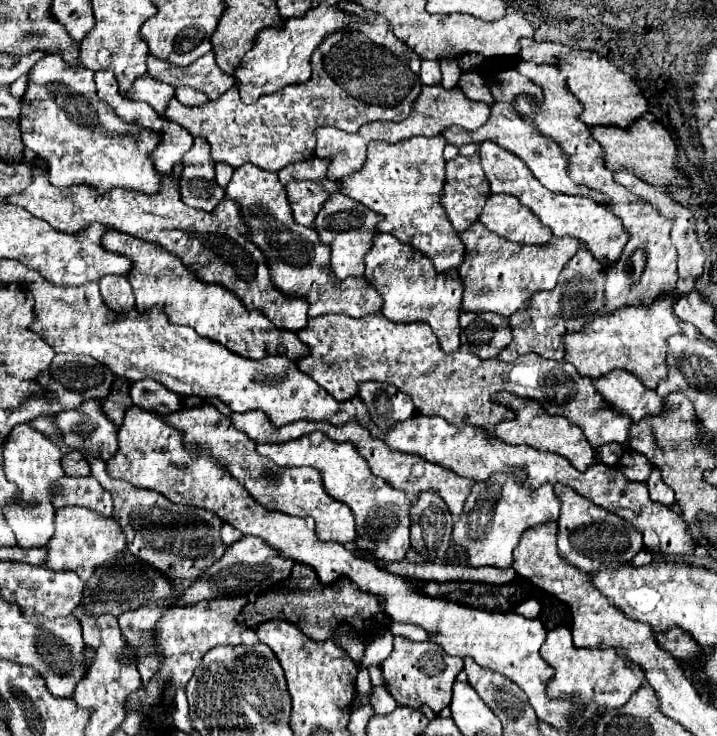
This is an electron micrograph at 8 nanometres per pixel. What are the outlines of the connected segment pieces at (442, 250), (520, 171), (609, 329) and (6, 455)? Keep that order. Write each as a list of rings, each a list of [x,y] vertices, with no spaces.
[[[441,136],[435,138],[411,138],[401,140],[397,144],[389,144],[383,140],[373,140],[367,146],[367,158],[361,170],[351,172],[337,180],[343,196],[361,202],[369,210],[383,216],[381,232],[395,234],[401,242],[419,248],[427,254],[439,272],[447,268],[457,268],[463,262],[463,242],[459,234],[451,228],[441,204],[439,192],[445,176],[445,160],[443,148],[445,140]]]
[[[491,140],[479,144],[479,158],[481,158],[483,172],[491,184],[491,194],[503,192],[503,194],[515,196],[523,206],[527,206],[541,220],[541,224],[549,226],[555,236],[567,234],[581,240],[601,264],[613,264],[621,256],[623,246],[627,244],[627,230],[617,220],[617,216],[613,216],[607,210],[607,206],[595,202],[593,198],[569,196],[569,194],[559,194],[559,192],[551,192],[543,188],[539,180],[531,176],[527,166],[517,156],[503,150],[501,146],[495,146],[495,142]]]
[[[661,296],[649,308],[645,308],[645,306],[625,306],[621,310],[613,312],[613,314],[597,316],[593,322],[589,322],[587,326],[583,326],[577,332],[567,332],[563,336],[565,362],[573,364],[581,376],[599,378],[599,376],[603,376],[603,374],[619,368],[619,370],[625,370],[625,372],[635,374],[647,388],[651,388],[651,390],[657,388],[657,382],[663,376],[667,376],[667,364],[665,364],[665,356],[667,356],[667,336],[679,332],[677,316],[671,310],[673,300],[675,300],[675,296]]]
[[[19,424],[11,430],[3,444],[3,468],[7,480],[17,484],[19,502],[7,504],[3,508],[5,520],[17,536],[17,544],[23,548],[47,544],[55,532],[55,506],[51,504],[53,482],[65,476],[61,468],[61,450],[55,448],[55,444],[51,444],[51,440],[47,440],[41,432],[27,424]]]

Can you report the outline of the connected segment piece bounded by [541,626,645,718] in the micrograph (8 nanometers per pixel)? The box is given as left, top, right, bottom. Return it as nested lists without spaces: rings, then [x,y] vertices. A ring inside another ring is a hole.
[[[565,626],[555,628],[547,634],[547,640],[541,646],[541,658],[555,670],[553,678],[547,682],[547,696],[553,700],[567,698],[583,704],[587,708],[583,712],[583,718],[595,718],[597,712],[601,714],[607,708],[623,706],[645,680],[643,670],[637,664],[627,666],[627,660],[623,660],[623,656],[619,656],[617,652],[611,652],[611,648],[609,650],[575,648],[571,632]]]

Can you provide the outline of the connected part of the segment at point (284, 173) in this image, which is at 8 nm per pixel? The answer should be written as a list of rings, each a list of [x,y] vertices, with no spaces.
[[[311,158],[311,160],[303,160],[303,162],[295,162],[295,164],[285,166],[279,172],[279,180],[283,184],[291,182],[291,178],[293,180],[317,180],[317,178],[325,176],[325,170],[327,170],[327,162],[325,160]]]

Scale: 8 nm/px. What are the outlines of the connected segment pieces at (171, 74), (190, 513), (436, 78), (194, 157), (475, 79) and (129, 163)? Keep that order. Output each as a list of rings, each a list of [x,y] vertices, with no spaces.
[[[213,52],[201,56],[195,64],[187,68],[167,68],[163,60],[155,60],[153,56],[147,58],[149,76],[153,80],[171,84],[171,86],[189,86],[199,92],[203,92],[209,100],[217,100],[223,92],[227,92],[233,86],[233,78],[215,64]]]
[[[81,452],[91,466],[91,474],[103,484],[103,488],[113,496],[115,520],[127,538],[127,550],[141,558],[145,564],[165,572],[175,586],[175,592],[183,592],[195,578],[199,578],[219,556],[225,552],[219,530],[223,520],[215,514],[195,508],[169,502],[163,494],[155,490],[135,488],[123,480],[115,480],[107,472],[107,464],[93,456],[93,452]]]
[[[423,60],[421,62],[421,74],[419,74],[423,84],[439,84],[441,82],[441,72],[439,72],[439,62],[437,60]]]
[[[195,138],[191,150],[183,156],[183,172],[179,176],[179,188],[181,188],[181,200],[187,206],[213,212],[225,198],[225,188],[221,188],[215,180],[215,162],[211,160],[211,148],[207,140]]]
[[[475,72],[463,74],[461,80],[459,80],[459,86],[463,88],[463,92],[467,94],[469,99],[483,101],[485,104],[493,106],[493,96],[491,96],[485,80],[483,80],[479,74],[475,74]]]
[[[59,52],[45,56],[31,68],[27,92],[21,100],[19,128],[23,144],[47,160],[51,184],[89,184],[101,194],[115,186],[145,194],[159,190],[159,174],[155,174],[149,158],[159,144],[159,134],[119,120],[111,106],[103,100],[97,102],[93,72],[79,62],[71,66]]]

